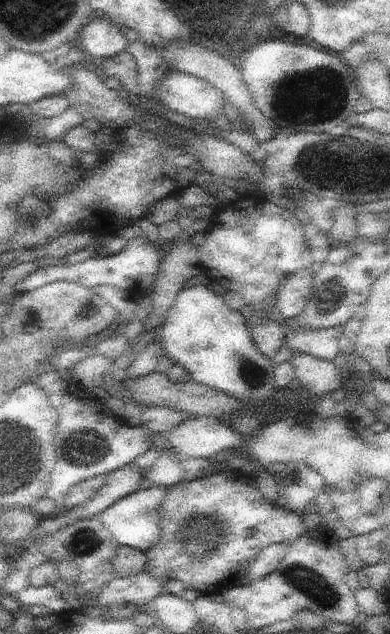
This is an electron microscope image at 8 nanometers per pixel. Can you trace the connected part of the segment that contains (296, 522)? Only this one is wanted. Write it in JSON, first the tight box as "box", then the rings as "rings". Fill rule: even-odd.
{"box":[144,468,309,596],"rings":[[[228,468],[226,471],[214,471],[210,474],[205,474],[202,477],[197,477],[191,481],[180,481],[176,486],[173,486],[166,495],[164,502],[162,503],[162,510],[160,513],[160,538],[156,541],[156,544],[150,545],[148,550],[144,552],[146,557],[146,564],[144,571],[149,572],[155,578],[166,577],[167,579],[182,580],[184,584],[190,589],[197,590],[200,595],[212,596],[212,594],[224,594],[228,589],[242,585],[243,578],[250,572],[250,567],[254,564],[256,557],[271,544],[287,544],[291,545],[295,540],[298,540],[306,531],[309,530],[306,522],[302,519],[303,513],[299,513],[289,509],[288,506],[279,506],[276,503],[272,504],[270,500],[264,497],[264,494],[260,491],[259,477],[251,473],[246,473],[238,469]]]}

